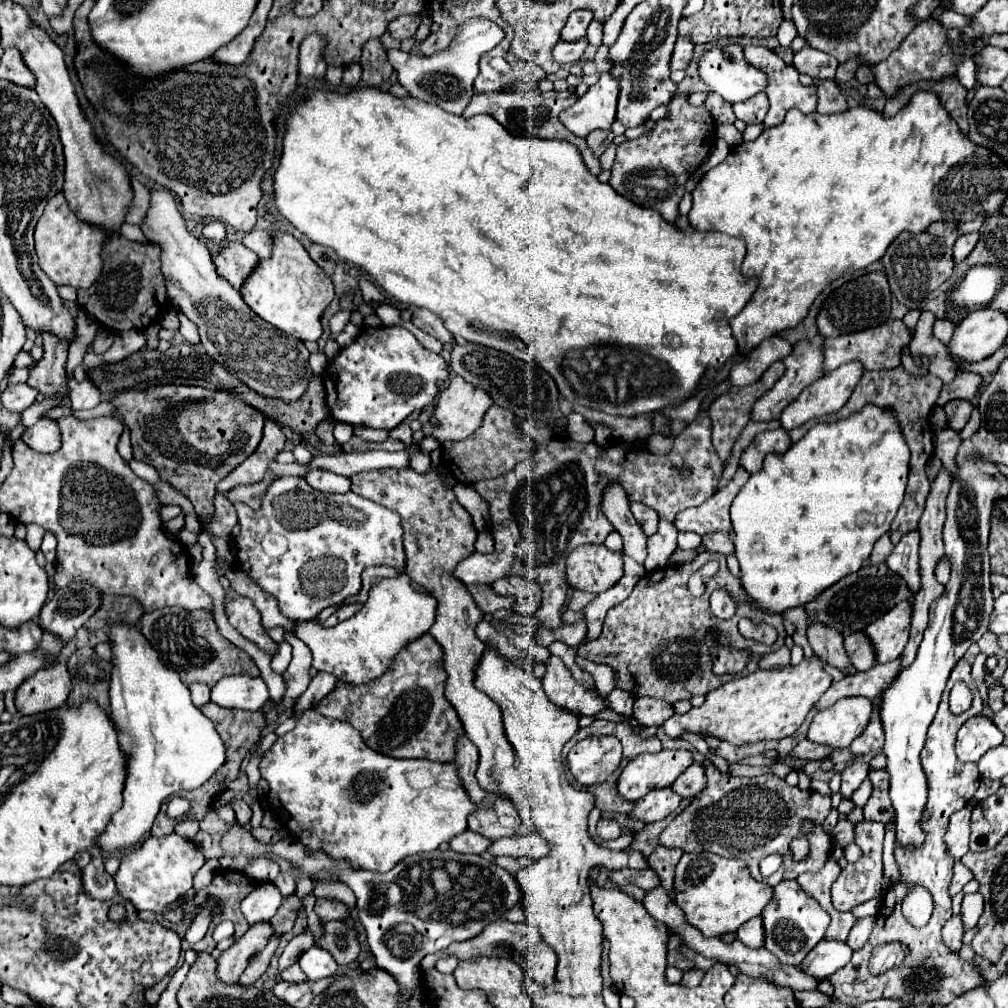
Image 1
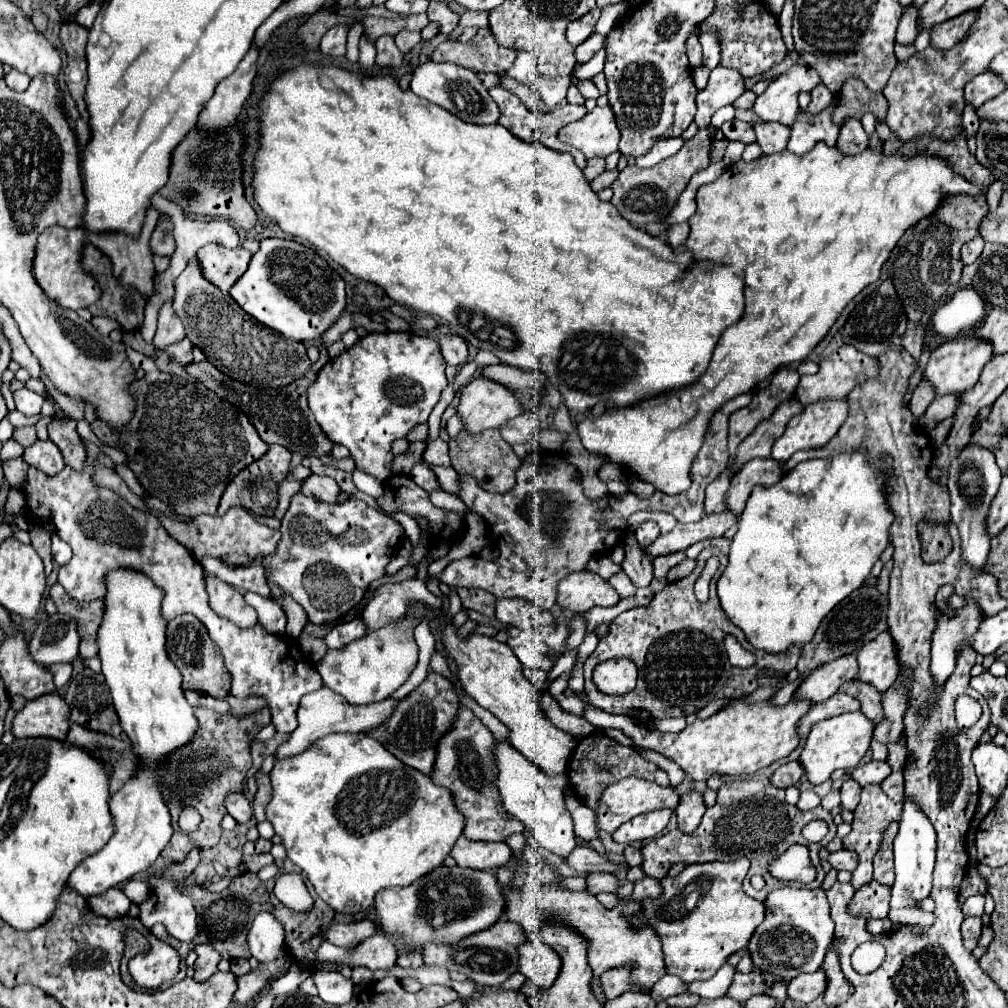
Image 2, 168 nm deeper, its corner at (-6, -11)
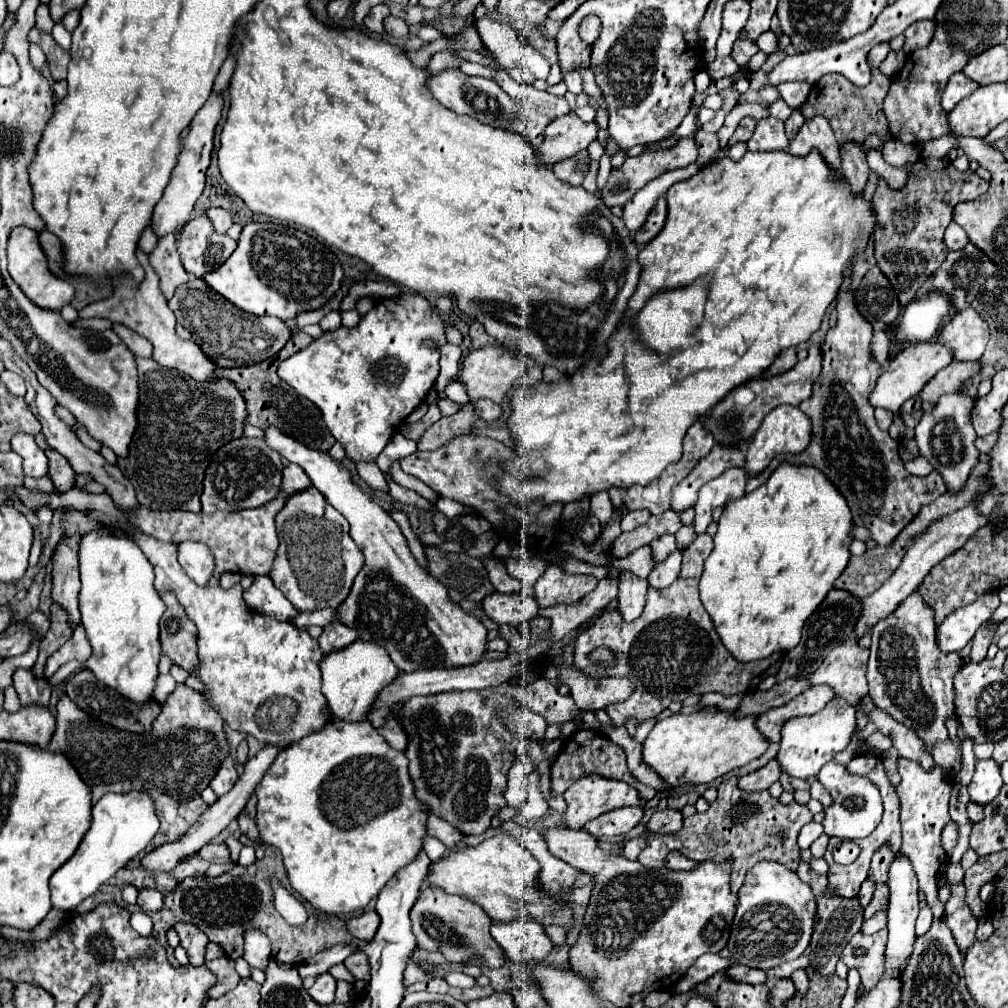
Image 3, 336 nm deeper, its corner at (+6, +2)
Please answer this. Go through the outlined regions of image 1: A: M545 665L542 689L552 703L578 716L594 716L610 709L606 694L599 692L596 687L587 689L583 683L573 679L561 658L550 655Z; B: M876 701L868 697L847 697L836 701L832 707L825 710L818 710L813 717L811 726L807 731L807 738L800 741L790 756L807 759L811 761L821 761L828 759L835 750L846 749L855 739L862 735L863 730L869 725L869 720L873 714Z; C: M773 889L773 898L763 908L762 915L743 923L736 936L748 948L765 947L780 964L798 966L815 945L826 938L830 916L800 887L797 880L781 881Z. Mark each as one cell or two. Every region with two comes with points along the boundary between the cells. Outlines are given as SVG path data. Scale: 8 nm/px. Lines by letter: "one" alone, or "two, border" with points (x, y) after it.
A: one
B: two, border (807, 738), (814, 742), (829, 744), (836, 749)
C: two, border (759, 916), (762, 918), (764, 929), (764, 946)

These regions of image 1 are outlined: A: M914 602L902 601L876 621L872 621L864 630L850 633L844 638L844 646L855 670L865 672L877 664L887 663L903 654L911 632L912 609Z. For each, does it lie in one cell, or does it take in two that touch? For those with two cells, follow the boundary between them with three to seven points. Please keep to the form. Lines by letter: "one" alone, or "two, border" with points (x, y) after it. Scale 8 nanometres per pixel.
A: two, border (864, 629), (864, 633), (874, 647), (878, 663)

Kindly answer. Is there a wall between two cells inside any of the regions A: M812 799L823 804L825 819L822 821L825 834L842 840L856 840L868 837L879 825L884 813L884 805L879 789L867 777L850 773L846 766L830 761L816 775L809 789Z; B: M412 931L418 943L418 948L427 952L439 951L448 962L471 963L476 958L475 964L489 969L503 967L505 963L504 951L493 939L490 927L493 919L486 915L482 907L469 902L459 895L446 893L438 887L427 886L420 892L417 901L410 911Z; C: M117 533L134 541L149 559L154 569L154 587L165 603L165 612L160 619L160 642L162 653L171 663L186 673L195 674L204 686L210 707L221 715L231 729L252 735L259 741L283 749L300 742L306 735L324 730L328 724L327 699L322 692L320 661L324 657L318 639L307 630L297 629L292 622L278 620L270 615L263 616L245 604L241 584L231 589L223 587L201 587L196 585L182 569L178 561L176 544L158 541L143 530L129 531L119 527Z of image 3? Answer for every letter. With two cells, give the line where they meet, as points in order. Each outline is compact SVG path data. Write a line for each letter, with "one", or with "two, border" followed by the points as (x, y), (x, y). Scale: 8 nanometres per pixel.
A: two, border (816, 780), (820, 782), (831, 797), (832, 803), (825, 808)
B: one
C: two, border (160, 594), (165, 591), (172, 592), (186, 616), (196, 626), (199, 665), (193, 672)

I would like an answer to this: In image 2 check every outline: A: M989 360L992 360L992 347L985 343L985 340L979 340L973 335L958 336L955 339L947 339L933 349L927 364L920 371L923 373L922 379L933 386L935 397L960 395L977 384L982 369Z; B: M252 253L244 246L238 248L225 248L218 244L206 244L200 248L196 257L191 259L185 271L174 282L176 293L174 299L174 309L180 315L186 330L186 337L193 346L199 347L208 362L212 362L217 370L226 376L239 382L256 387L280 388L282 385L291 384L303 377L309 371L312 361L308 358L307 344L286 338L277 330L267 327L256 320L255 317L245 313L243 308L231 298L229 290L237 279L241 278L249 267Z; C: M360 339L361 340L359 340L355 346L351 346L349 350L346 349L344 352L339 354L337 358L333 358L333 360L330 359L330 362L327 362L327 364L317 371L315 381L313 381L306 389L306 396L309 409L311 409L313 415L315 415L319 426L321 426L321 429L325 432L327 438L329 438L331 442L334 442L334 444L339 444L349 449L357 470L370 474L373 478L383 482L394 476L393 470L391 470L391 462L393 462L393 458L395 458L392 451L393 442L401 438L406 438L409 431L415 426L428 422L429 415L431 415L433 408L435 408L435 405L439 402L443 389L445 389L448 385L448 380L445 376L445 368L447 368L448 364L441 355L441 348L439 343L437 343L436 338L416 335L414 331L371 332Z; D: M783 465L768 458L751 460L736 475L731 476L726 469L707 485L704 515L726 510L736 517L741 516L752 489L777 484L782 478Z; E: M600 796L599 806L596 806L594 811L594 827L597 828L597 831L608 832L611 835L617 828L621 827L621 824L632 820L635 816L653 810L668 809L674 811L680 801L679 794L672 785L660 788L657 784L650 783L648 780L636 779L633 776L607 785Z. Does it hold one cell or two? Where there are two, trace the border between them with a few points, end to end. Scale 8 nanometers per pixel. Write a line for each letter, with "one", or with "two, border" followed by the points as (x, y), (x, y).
A: one
B: two, border (196, 257), (201, 274), (214, 286), (227, 293)
C: one
D: two, border (731, 476), (729, 485), (724, 492), (723, 507), (725, 509)
E: one

